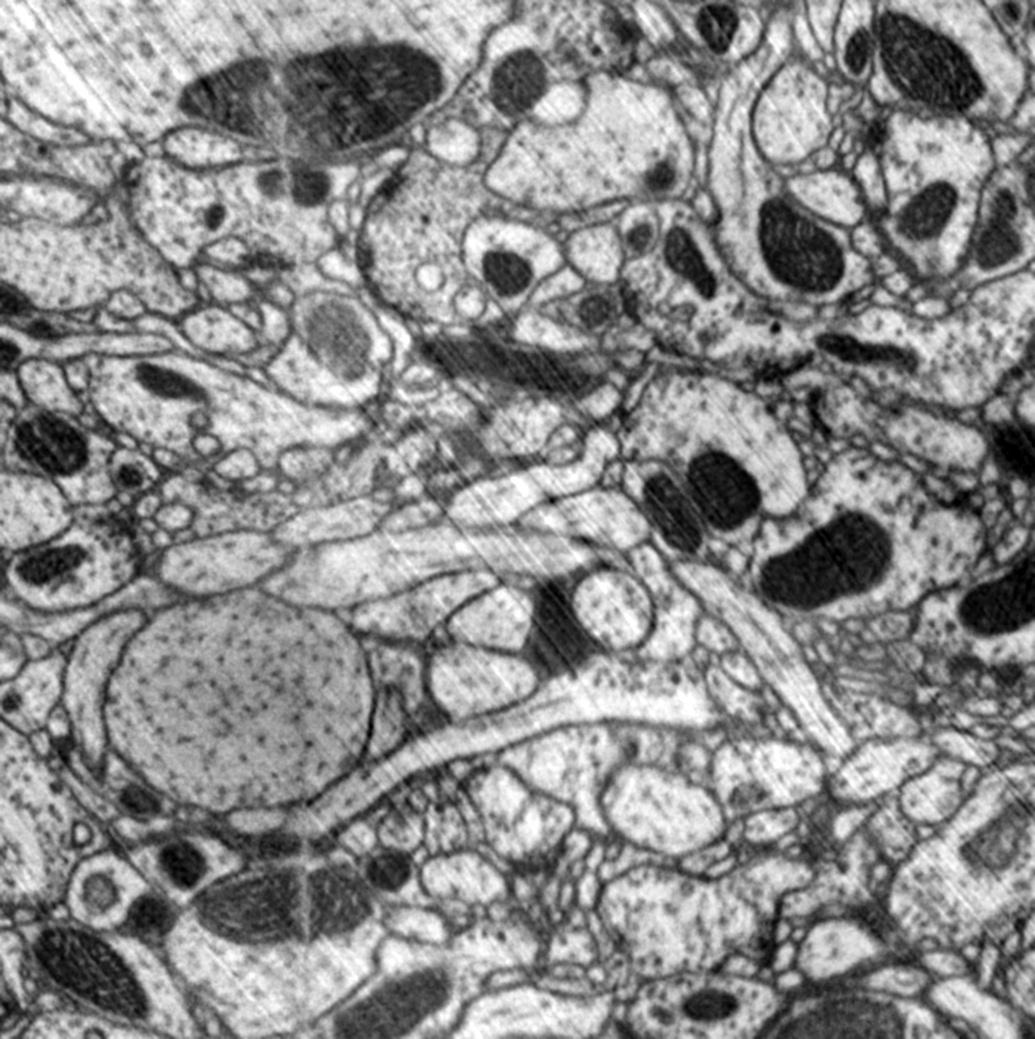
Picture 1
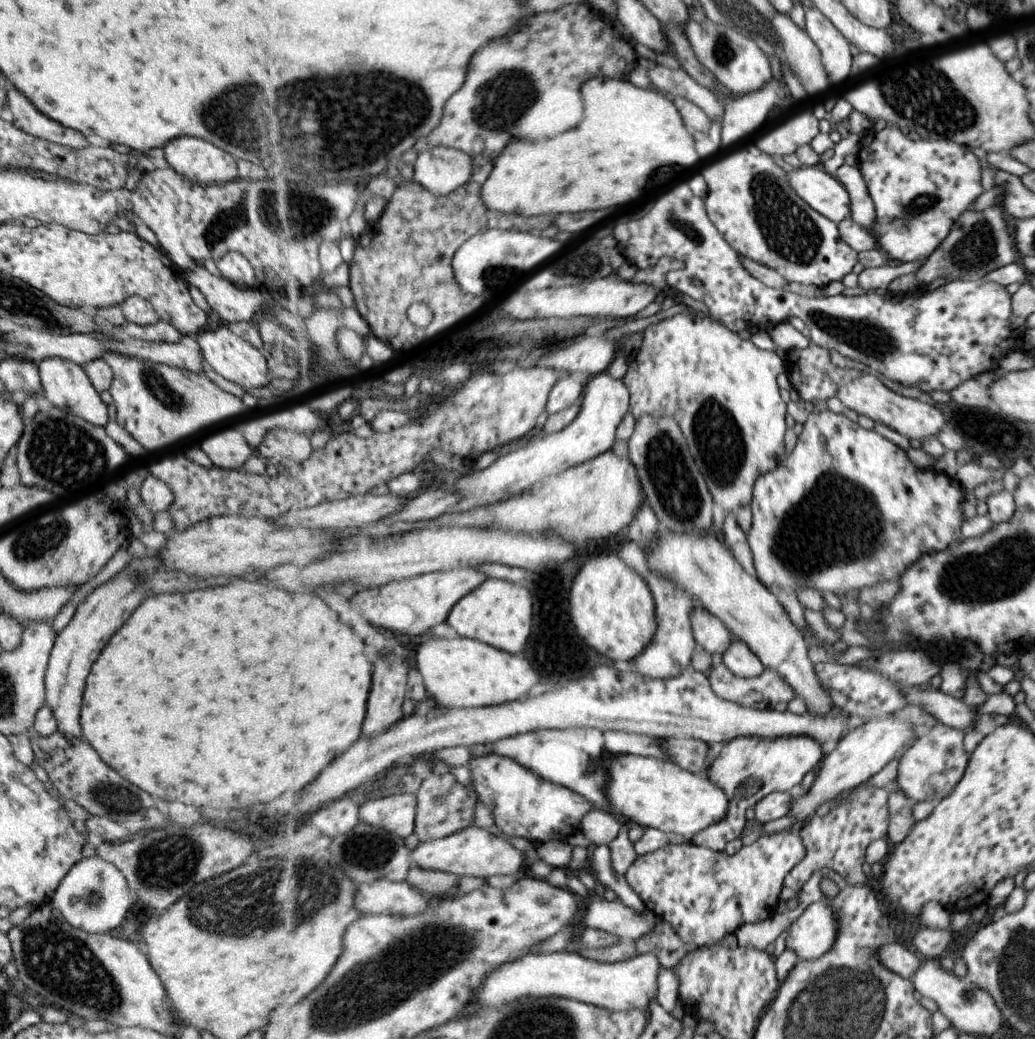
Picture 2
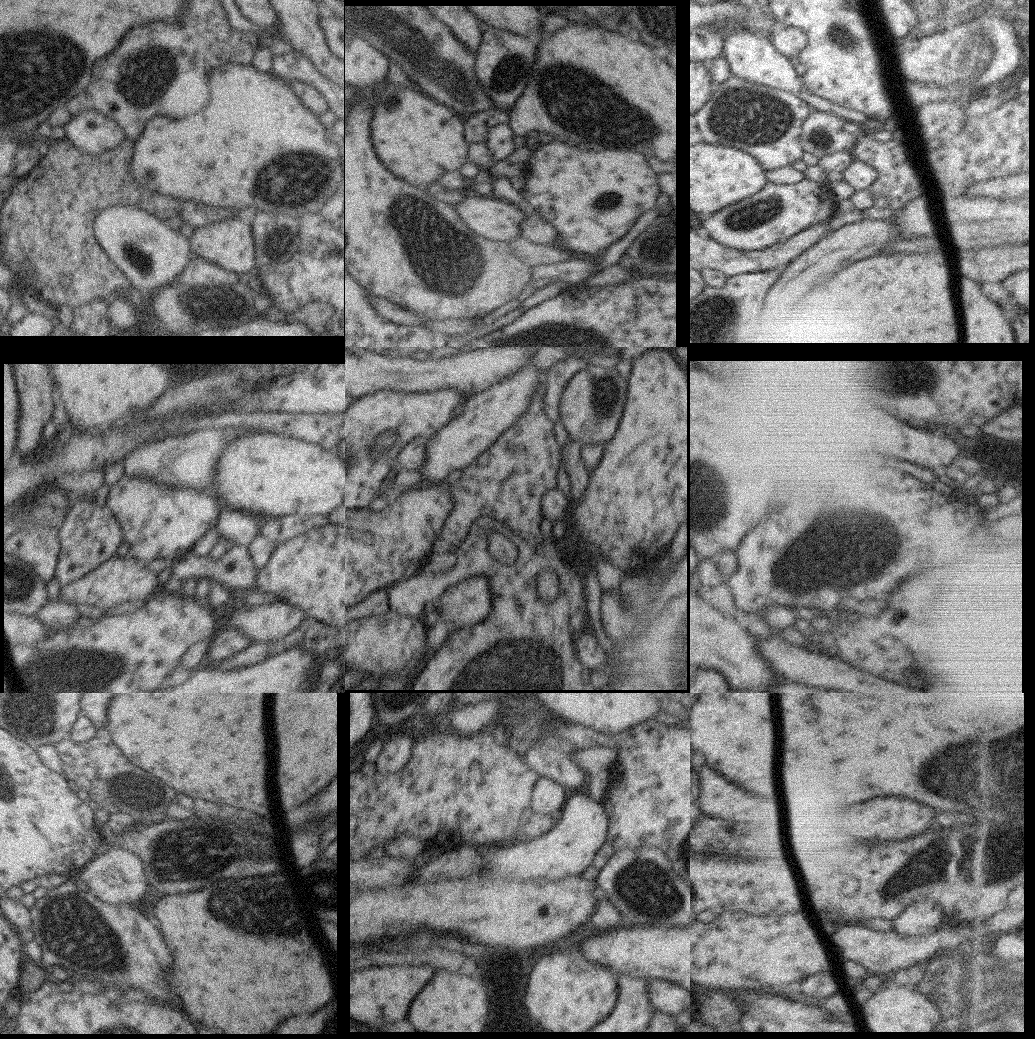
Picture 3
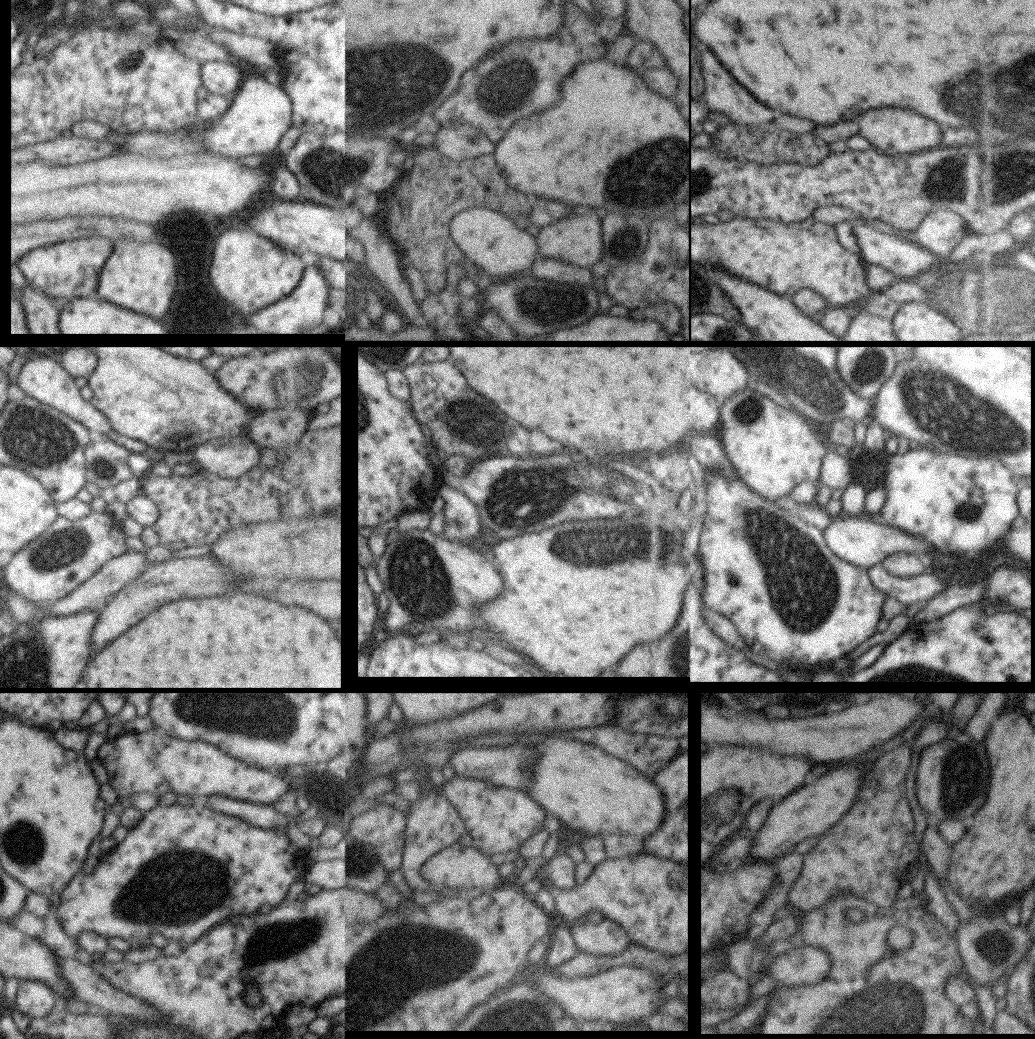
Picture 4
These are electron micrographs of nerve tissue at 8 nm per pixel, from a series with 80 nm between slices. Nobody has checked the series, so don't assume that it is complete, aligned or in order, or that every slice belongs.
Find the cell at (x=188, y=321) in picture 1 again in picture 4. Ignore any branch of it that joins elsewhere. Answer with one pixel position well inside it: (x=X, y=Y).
(x=923, y=332)

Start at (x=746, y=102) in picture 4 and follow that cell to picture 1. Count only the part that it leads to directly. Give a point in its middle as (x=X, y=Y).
(x=18, y=114)

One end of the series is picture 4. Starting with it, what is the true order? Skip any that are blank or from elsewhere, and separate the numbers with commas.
4, 3, 2, 1

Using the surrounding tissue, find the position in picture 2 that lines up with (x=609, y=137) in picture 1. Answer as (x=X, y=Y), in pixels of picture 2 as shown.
(x=612, y=142)

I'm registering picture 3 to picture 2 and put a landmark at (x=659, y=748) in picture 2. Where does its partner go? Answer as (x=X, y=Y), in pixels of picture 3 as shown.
(x=303, y=427)

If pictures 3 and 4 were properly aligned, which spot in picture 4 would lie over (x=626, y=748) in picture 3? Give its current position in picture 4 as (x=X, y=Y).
(x=303, y=31)

